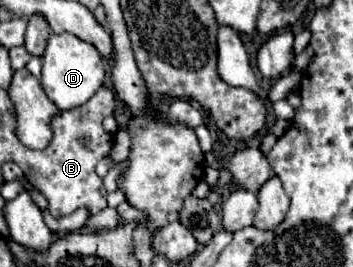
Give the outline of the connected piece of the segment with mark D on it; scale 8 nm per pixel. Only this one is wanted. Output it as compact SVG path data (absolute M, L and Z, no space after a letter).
M52 34L42 56L42 86L58 110L74 110L88 102L104 84L104 64L98 50L74 34Z

